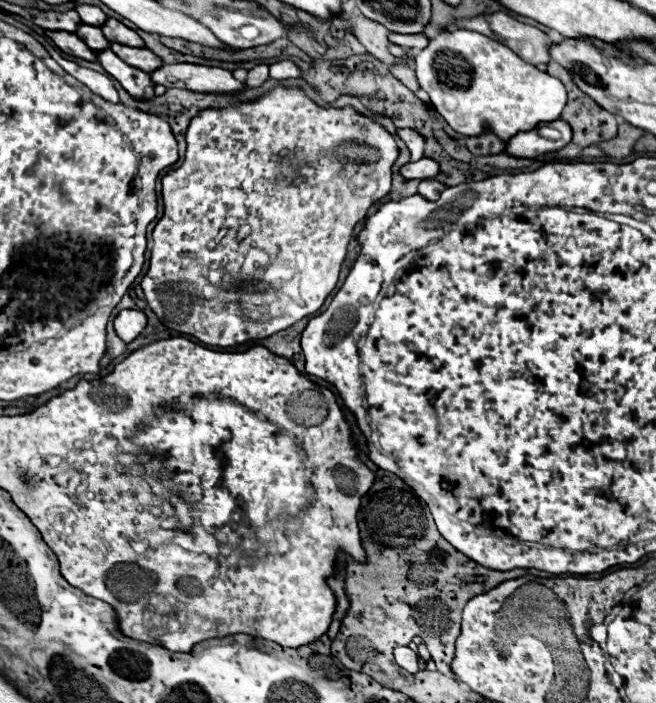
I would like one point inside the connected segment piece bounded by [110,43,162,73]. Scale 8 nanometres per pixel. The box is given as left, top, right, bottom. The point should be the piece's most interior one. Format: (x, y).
(142, 58)

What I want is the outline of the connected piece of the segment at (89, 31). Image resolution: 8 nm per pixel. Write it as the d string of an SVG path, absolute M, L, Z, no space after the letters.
M80 23L80 27L76 29L76 35L94 51L100 51L100 49L108 47L108 41L104 39L100 27L92 27L88 23Z

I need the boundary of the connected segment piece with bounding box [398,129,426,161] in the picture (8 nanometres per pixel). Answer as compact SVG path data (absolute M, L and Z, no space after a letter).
M398 129L398 135L402 137L402 141L408 145L410 153L412 153L412 161L418 161L424 157L424 147L426 147L426 139L412 129Z

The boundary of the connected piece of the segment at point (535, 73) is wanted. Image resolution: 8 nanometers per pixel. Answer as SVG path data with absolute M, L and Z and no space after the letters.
M470 29L440 31L416 55L416 77L430 95L432 107L454 131L466 137L490 129L508 141L518 131L530 131L538 123L558 119L566 105L566 89L560 79L526 63L506 45Z

